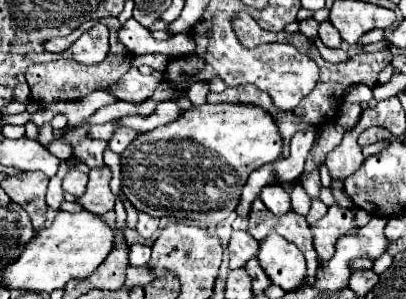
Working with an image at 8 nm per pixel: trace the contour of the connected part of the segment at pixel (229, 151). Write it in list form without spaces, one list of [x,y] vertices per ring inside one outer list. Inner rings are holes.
[[[245,104],[193,106],[183,112],[177,122],[169,122],[151,132],[139,134],[135,142],[127,146],[121,154],[121,190],[137,210],[151,216],[189,218],[215,226],[235,210],[241,196],[241,186],[245,186],[249,174],[263,164],[279,160],[281,152],[283,140],[277,130],[277,122],[267,110]]]

